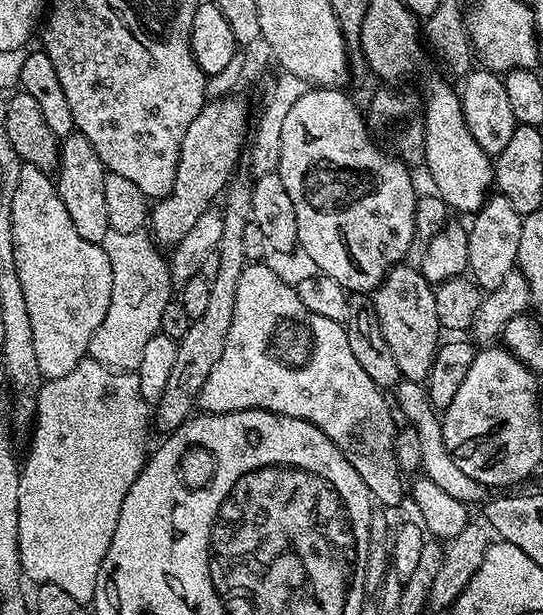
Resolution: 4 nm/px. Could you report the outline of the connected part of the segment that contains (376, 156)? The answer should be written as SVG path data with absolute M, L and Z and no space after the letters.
M310 87L307 88L300 99L296 99L295 105L288 111L284 119L284 127L280 127L280 159L278 160L278 178L284 183L284 191L288 191L292 199L292 208L296 211L296 235L298 236L297 248L306 252L308 260L314 264L313 268L319 273L336 279L342 288L350 293L365 293L377 289L378 284L386 278L386 273L395 265L407 260L406 252L410 244L415 244L414 220L416 219L416 203L419 194L414 193L414 181L410 178L407 162L397 155L391 155L381 144L374 145L375 138L372 136L367 118L354 106L354 101L348 94L342 93L338 87Z

